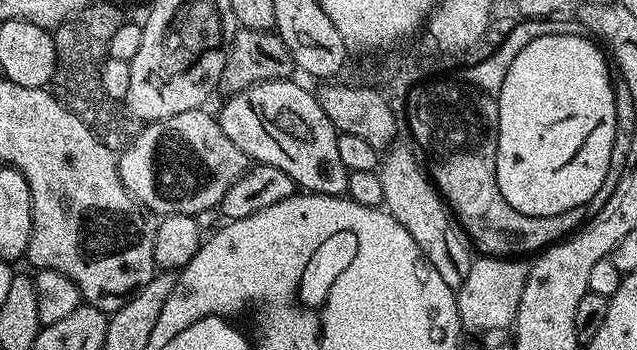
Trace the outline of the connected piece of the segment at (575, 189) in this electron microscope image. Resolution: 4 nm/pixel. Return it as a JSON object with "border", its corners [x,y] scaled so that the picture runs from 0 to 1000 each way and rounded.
{"border":[[[906,94],[856,100],[837,111],[837,123],[830,123],[830,134],[824,134],[824,146],[818,146],[818,157],[812,157],[812,169],[805,169],[805,183],[801,186],[799,203],[793,214],[793,237],[786,237],[783,394],[780,397],[780,534],[786,534],[786,557],[793,557],[793,580],[799,580],[799,591],[805,591],[824,614],[874,614],[881,603],[893,603],[900,591],[922,589],[937,554],[956,489],[956,449],[964,403],[965,260],[959,214],[962,220],[954,154],[926,103]]]}

